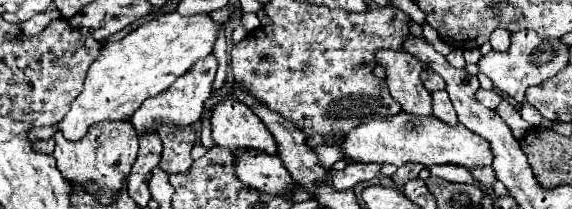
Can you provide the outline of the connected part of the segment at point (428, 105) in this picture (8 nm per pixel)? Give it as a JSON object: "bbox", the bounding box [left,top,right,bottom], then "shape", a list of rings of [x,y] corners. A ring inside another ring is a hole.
{"bbox":[374,49,432,115],"shape":[[[378,49],[374,53],[376,65],[386,69],[386,85],[390,95],[402,105],[402,111],[412,115],[432,113],[432,95],[424,89],[420,73],[422,63],[406,51]]]}

